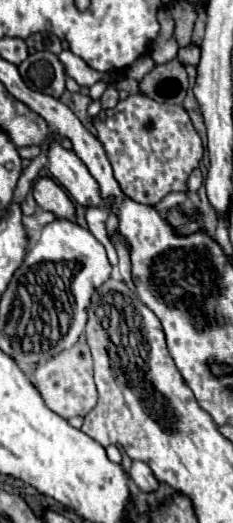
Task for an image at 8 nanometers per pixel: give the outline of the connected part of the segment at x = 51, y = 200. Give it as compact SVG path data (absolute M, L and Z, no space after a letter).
M40 176L34 182L34 200L40 208L54 212L58 218L72 218L74 216L74 204L64 192L64 188L54 182L48 176Z

